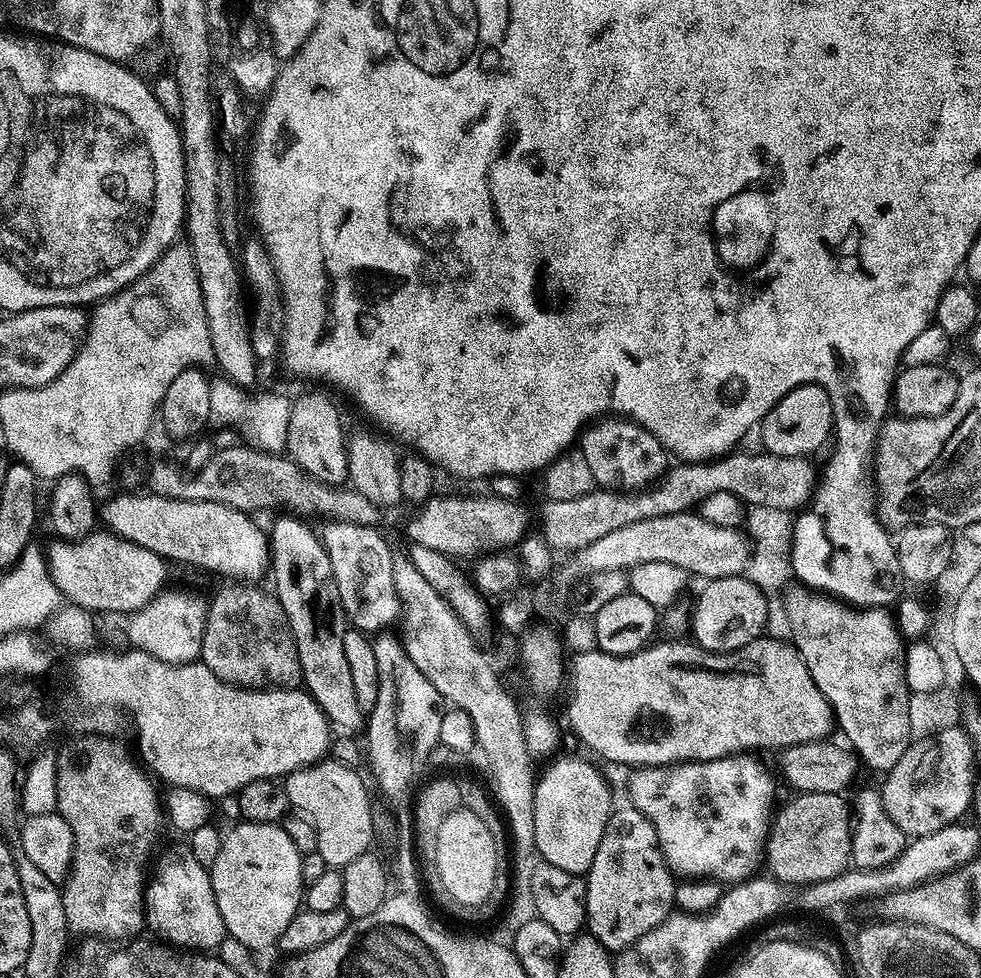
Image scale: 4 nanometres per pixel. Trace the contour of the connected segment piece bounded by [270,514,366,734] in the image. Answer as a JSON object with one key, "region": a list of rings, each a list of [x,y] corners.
{"region":[[[291,514],[281,515],[281,520],[276,520],[272,524],[272,532],[270,528],[270,576],[276,579],[276,588],[274,587],[274,594],[278,598],[278,602],[282,606],[282,610],[286,614],[286,618],[290,622],[290,630],[294,634],[294,642],[296,643],[296,649],[298,650],[299,665],[302,668],[303,687],[307,690],[310,697],[319,705],[320,709],[324,712],[325,716],[329,721],[336,727],[345,726],[343,728],[347,733],[356,734],[365,727],[366,716],[365,713],[359,711],[357,706],[357,698],[354,693],[354,680],[351,677],[350,666],[347,665],[346,659],[346,646],[344,645],[344,633],[346,631],[346,617],[344,615],[344,607],[340,601],[340,595],[338,594],[338,586],[334,582],[334,570],[330,566],[330,558],[328,557],[328,552],[324,548],[323,539],[319,535],[316,536],[307,528],[305,521],[303,519],[297,518]]]}

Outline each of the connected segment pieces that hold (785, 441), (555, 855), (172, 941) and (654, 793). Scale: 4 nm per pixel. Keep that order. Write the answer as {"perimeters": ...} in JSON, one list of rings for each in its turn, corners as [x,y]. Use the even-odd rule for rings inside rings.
{"perimeters":[[[[803,384],[790,390],[764,415],[758,425],[763,451],[771,456],[811,457],[834,432],[830,394],[817,384]]],[[[568,756],[565,760],[556,760],[544,772],[544,777],[536,780],[534,794],[534,848],[539,859],[558,866],[561,870],[570,870],[570,874],[584,876],[594,862],[594,854],[598,854],[598,842],[602,842],[602,834],[606,830],[606,822],[614,811],[612,792],[604,781],[599,770],[588,760],[575,760]]],[[[176,856],[157,866],[156,877],[147,881],[144,890],[144,918],[161,941],[181,950],[216,950],[212,948],[226,940],[209,869],[192,856]]],[[[737,754],[724,756],[720,760],[690,760],[633,771],[633,776],[628,780],[631,807],[638,809],[654,826],[664,861],[677,877],[703,878],[731,886],[741,880],[753,879],[759,873],[756,871],[762,868],[766,860],[766,845],[777,800],[776,780],[756,756],[759,755]]]]}

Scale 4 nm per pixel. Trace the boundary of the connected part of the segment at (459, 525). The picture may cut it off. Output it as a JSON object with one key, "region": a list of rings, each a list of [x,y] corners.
{"region":[[[439,496],[425,501],[420,512],[408,524],[409,541],[426,546],[426,550],[438,550],[453,558],[500,554],[508,547],[519,545],[526,536],[528,512],[520,504],[504,496]]]}

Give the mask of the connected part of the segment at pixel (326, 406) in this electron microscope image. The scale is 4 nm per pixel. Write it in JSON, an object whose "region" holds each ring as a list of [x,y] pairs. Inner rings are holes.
{"region":[[[312,392],[295,401],[290,414],[287,455],[313,480],[343,485],[348,479],[348,446],[346,431],[340,425],[340,412],[328,396]]]}

